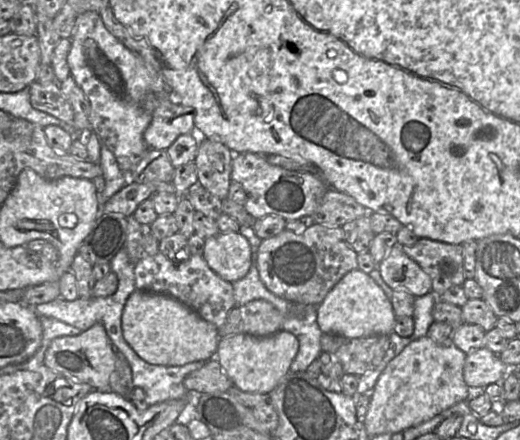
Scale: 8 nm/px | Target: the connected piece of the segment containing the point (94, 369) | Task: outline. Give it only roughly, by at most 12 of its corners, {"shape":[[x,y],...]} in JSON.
{"shape":[[101,323],[55,338],[43,364],[110,390],[117,350]]}

